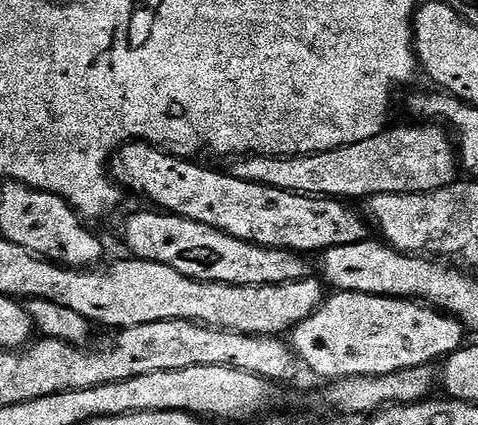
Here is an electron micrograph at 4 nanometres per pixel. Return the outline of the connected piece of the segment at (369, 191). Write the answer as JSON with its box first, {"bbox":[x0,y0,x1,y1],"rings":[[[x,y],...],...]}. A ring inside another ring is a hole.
{"bbox":[262,122,459,200],"rings":[[[430,122],[414,125],[418,126],[390,126],[373,138],[332,151],[304,156],[267,157],[262,182],[287,192],[343,200],[367,200],[382,193],[429,192],[457,183],[459,153],[449,131]]]}

